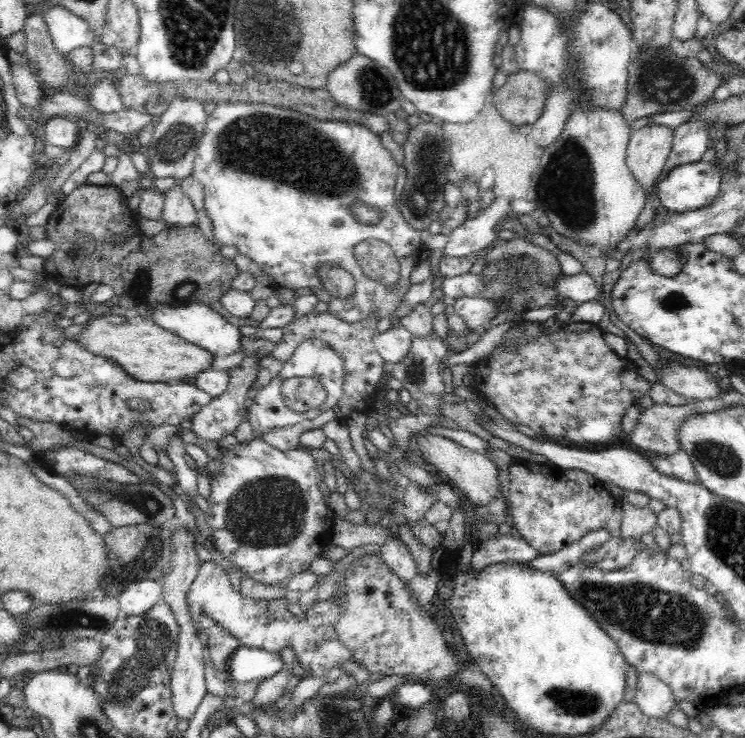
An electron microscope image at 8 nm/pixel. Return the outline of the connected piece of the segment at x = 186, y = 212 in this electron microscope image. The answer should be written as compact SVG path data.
M172 185L163 197L162 216L169 222L168 224L177 227L189 227L195 224L197 210L179 185Z

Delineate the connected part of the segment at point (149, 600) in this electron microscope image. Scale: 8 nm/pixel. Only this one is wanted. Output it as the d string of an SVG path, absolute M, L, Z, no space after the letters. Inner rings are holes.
M144 579L125 587L119 596L121 615L136 616L150 610L162 593L162 584L152 579Z

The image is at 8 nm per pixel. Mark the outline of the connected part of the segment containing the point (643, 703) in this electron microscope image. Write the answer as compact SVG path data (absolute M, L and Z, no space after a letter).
M646 671L638 673L637 685L634 702L644 716L669 722L671 710L678 706L670 687Z

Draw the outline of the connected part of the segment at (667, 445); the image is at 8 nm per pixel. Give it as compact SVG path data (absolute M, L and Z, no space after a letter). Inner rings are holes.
M724 400L710 402L690 402L683 406L654 404L640 413L638 423L630 434L630 442L645 453L658 456L671 455L680 451L677 439L681 424L694 414L706 414L709 411L721 410Z

